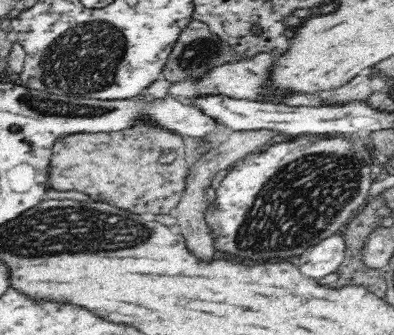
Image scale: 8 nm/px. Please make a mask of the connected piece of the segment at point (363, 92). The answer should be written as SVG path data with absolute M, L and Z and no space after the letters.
M362 72L353 79L349 80L342 87L333 89L323 89L319 91L317 96L323 99L325 103L349 103L351 101L366 101L370 93L373 93L371 89L372 79L369 74Z

